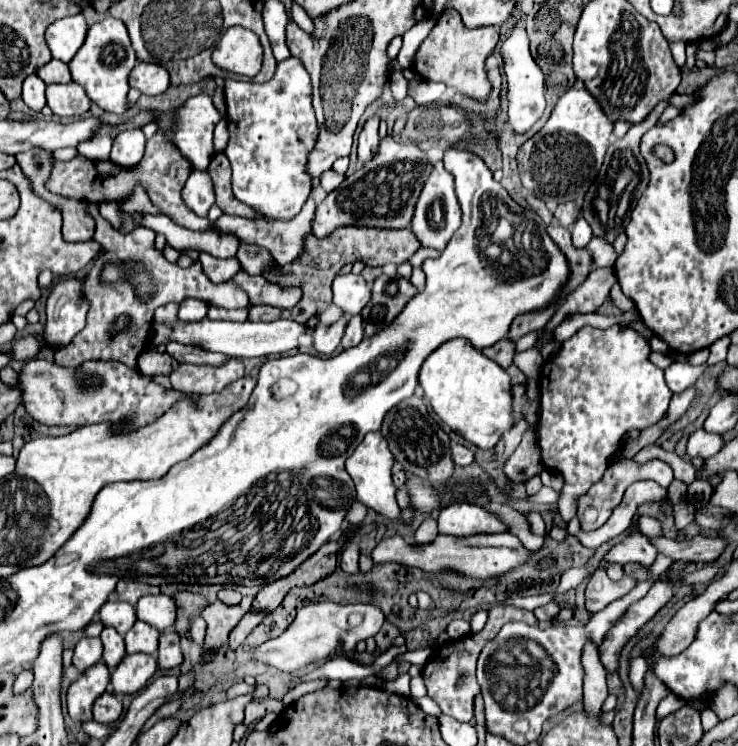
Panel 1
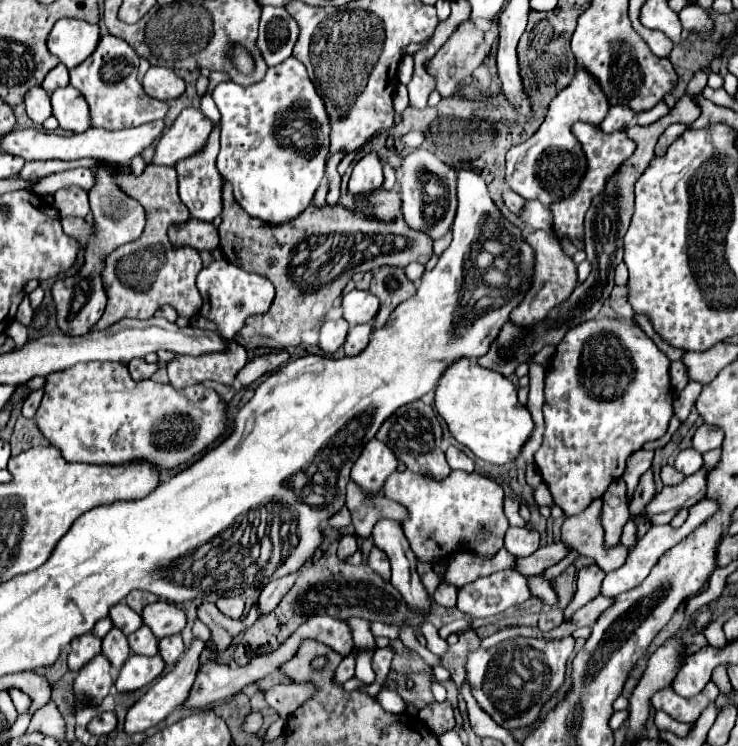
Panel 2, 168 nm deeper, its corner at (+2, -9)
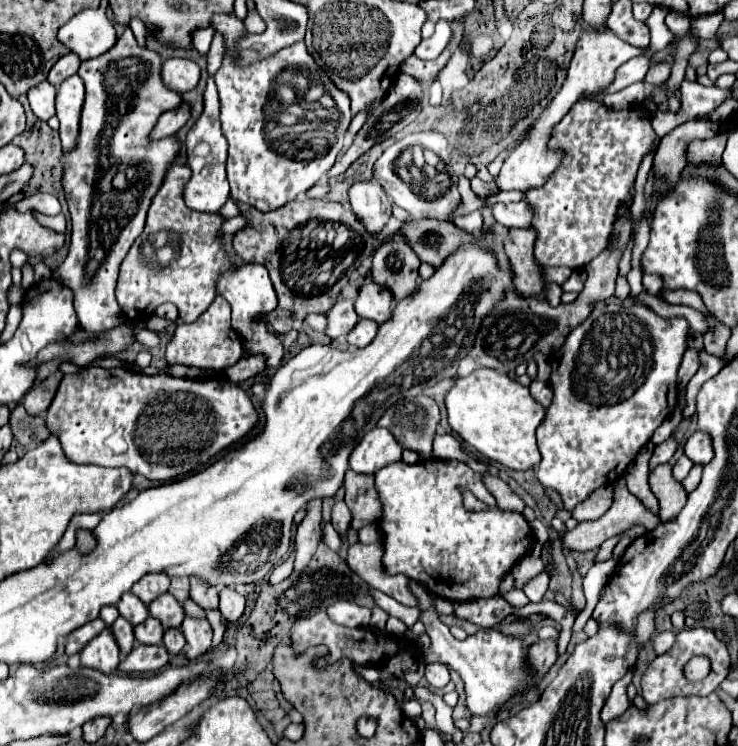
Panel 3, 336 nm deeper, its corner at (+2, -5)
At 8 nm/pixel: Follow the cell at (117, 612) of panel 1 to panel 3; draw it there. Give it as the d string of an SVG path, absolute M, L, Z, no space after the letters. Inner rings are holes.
M125 593L119 603L117 603L117 609L119 613L133 625L139 625L143 623L147 617L149 617L149 611L147 611L147 605L143 605L143 601L133 595L133 593Z

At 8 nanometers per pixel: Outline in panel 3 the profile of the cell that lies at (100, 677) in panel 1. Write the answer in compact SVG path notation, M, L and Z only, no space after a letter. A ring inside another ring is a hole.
M105 627L99 637L91 639L81 651L81 665L95 667L103 673L113 673L119 665L119 645L111 637L111 627Z

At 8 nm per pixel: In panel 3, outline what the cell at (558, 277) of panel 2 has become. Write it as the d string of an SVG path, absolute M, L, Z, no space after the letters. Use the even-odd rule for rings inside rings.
M529 227L529 229L509 229L503 241L507 261L511 263L513 269L513 285L525 297L543 293L545 283L551 281L563 285L573 273L567 267L539 267L533 259L535 239L537 233Z

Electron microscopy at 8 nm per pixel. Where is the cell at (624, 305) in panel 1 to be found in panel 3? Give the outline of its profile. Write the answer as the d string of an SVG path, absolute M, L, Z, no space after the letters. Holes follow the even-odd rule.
M643 275L643 287L647 293L657 295L663 287L663 279L659 275Z

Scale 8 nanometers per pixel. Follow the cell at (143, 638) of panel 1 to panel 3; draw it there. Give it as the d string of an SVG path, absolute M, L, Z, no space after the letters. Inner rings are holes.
M147 617L143 623L135 627L135 639L143 645L159 645L163 639L163 625L155 617Z

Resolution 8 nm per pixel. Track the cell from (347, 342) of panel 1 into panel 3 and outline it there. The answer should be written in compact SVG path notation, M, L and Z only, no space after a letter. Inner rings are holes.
M359 319L359 323L355 325L355 329L347 335L347 341L351 345L365 347L365 345L369 345L375 339L377 329L379 329L379 325L375 321L371 321L371 319Z

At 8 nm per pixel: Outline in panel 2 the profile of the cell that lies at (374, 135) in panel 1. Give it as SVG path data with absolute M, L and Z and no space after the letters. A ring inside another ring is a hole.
M369 151L353 167L353 173L349 179L349 193L353 195L367 193L371 189L381 187L381 183L383 183L383 169L381 169L379 155L375 151Z

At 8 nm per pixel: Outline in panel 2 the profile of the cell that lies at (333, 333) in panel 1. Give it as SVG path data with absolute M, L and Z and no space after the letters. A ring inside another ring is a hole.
M341 317L337 321L325 321L321 325L321 331L319 331L319 347L323 353L335 353L343 343L345 343L345 337L347 337L347 331L349 331L349 323Z

